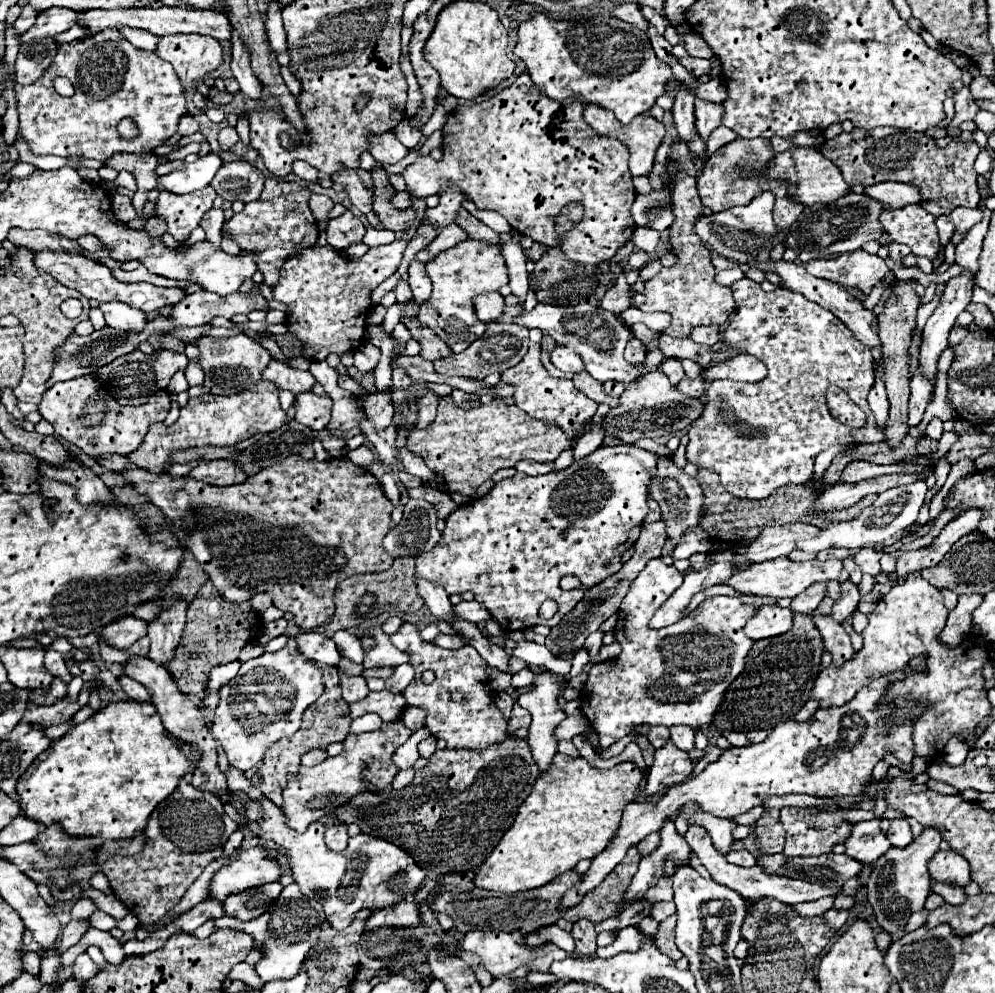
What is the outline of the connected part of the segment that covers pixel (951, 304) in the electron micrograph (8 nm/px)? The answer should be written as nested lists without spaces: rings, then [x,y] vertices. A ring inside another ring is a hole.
[[[963,270],[963,274],[951,278],[945,284],[945,292],[933,316],[927,320],[923,328],[923,342],[921,342],[921,356],[919,356],[919,372],[935,386],[937,362],[941,352],[949,346],[947,338],[955,324],[957,314],[965,310],[973,296],[973,278],[971,270]]]

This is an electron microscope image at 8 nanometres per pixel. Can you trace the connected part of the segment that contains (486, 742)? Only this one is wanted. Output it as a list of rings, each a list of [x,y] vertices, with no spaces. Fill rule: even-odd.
[[[403,622],[403,626],[391,636],[391,642],[399,650],[411,652],[409,664],[415,668],[415,678],[405,688],[403,696],[409,706],[419,706],[427,710],[427,728],[435,738],[445,738],[447,746],[455,750],[461,750],[461,748],[483,750],[495,742],[507,740],[507,720],[495,706],[491,706],[491,688],[485,676],[487,662],[479,656],[479,652],[473,646],[463,644],[457,650],[439,648],[435,644],[423,642],[417,626],[409,622]],[[425,670],[435,672],[433,684],[425,684],[421,680],[421,674]],[[455,690],[463,692],[465,696],[459,704],[451,700],[451,692]]]

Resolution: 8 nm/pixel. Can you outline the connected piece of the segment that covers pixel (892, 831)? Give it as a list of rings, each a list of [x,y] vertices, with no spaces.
[[[891,820],[891,828],[887,832],[887,838],[891,840],[891,844],[895,848],[909,846],[909,842],[913,840],[913,834],[911,834],[911,828],[909,828],[907,820]]]

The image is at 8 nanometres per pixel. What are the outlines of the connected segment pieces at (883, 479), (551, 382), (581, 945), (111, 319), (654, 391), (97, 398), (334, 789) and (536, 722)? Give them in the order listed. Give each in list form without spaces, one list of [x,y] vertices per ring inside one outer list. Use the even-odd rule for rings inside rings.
[[[885,474],[885,476],[871,478],[871,480],[861,480],[857,484],[835,484],[831,488],[825,488],[825,492],[819,494],[815,508],[817,512],[843,510],[843,508],[855,506],[867,494],[881,494],[889,488],[915,482],[919,476],[925,478],[925,474]]]
[[[540,343],[531,344],[527,355],[515,368],[501,372],[501,380],[515,386],[515,406],[525,410],[529,416],[543,420],[549,426],[559,426],[567,434],[567,438],[577,438],[583,434],[583,426],[589,424],[593,414],[597,412],[597,404],[585,394],[581,394],[581,390],[577,390],[571,380],[551,378],[541,364],[541,353]]]
[[[589,920],[575,922],[571,934],[575,938],[575,954],[589,956],[595,952],[595,930]]]
[[[101,302],[99,304],[107,326],[117,330],[137,330],[141,332],[145,328],[145,314],[133,306],[125,306],[123,302]]]
[[[655,370],[621,394],[619,406],[611,408],[611,412],[603,420],[603,426],[607,434],[613,434],[627,444],[635,444],[641,438],[659,438],[687,430],[701,416],[701,410],[701,400],[681,394],[679,388],[671,384],[661,370]]]
[[[83,376],[67,382],[53,384],[39,402],[41,416],[53,424],[55,434],[75,444],[89,456],[101,456],[105,452],[131,454],[143,442],[151,424],[159,422],[159,416],[169,412],[169,394],[159,390],[143,406],[119,406],[113,398],[105,396],[95,376]]]
[[[403,720],[395,722],[383,722],[383,726],[375,732],[363,732],[363,734],[349,734],[343,742],[343,752],[335,758],[327,758],[325,762],[305,768],[301,766],[301,774],[289,776],[289,784],[283,790],[283,808],[281,812],[289,818],[289,826],[297,832],[305,832],[311,822],[329,816],[335,808],[347,804],[351,798],[355,798],[357,792],[367,792],[369,786],[377,786],[377,790],[383,790],[391,786],[395,774],[399,772],[393,764],[391,756],[395,754],[397,746],[409,740],[413,730],[409,730]]]
[[[543,672],[539,676],[535,676],[535,686],[531,692],[525,692],[519,696],[519,706],[523,706],[525,710],[531,712],[533,716],[533,722],[529,726],[529,746],[531,746],[531,752],[533,752],[533,758],[539,766],[541,772],[547,772],[551,762],[553,762],[553,756],[557,754],[557,738],[553,738],[553,730],[557,728],[557,722],[561,722],[563,718],[567,718],[567,714],[559,708],[557,704],[557,694],[559,694],[559,688],[567,684],[567,676],[559,676],[559,674],[553,674],[553,672]]]

